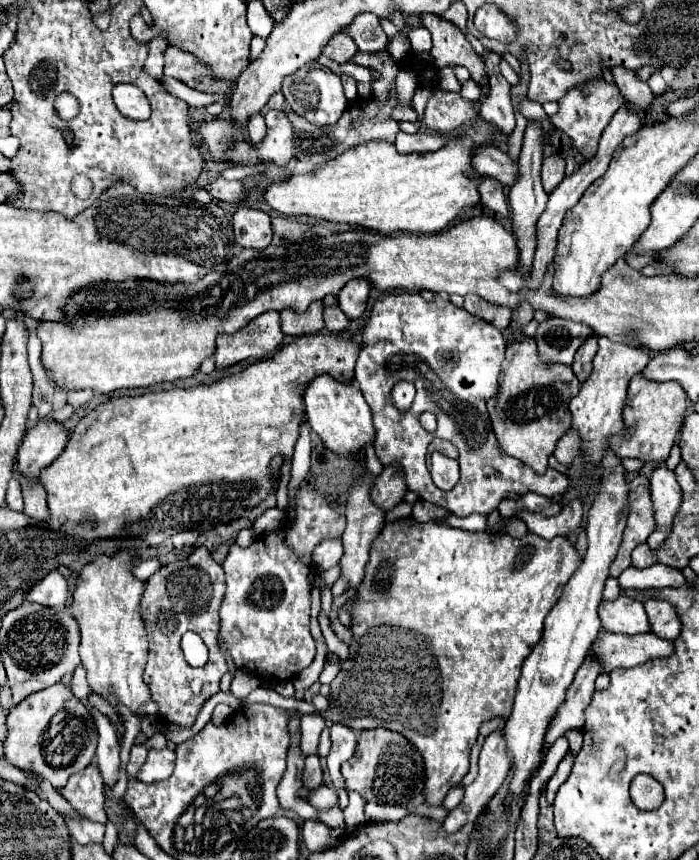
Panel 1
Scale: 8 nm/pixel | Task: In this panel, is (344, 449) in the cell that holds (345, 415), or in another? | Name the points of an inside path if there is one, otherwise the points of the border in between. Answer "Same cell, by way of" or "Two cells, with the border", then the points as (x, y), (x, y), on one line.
Same cell, by way of (336, 419)

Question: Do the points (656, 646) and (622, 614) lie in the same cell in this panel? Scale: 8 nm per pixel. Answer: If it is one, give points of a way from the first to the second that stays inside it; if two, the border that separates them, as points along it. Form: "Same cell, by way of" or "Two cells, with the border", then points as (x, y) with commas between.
Two cells, with the border (602, 628), (606, 629), (607, 631), (612, 631), (613, 633), (620, 633), (623, 635), (638, 635), (651, 632)

